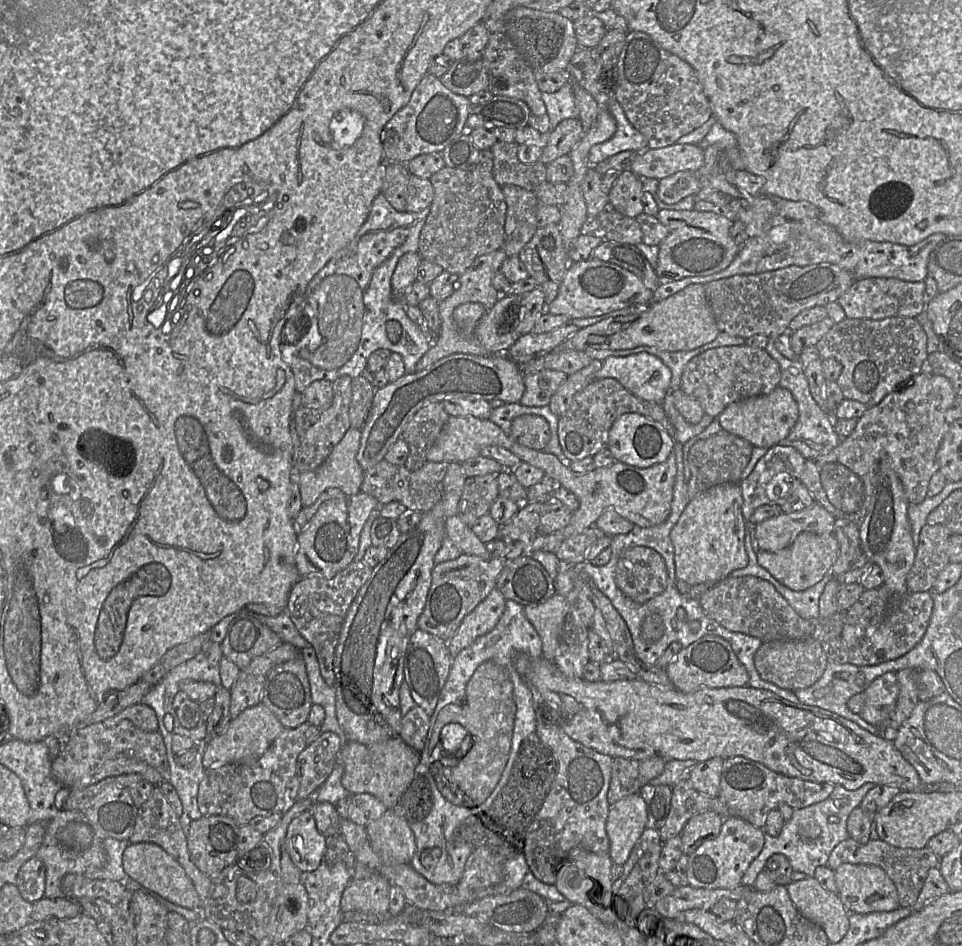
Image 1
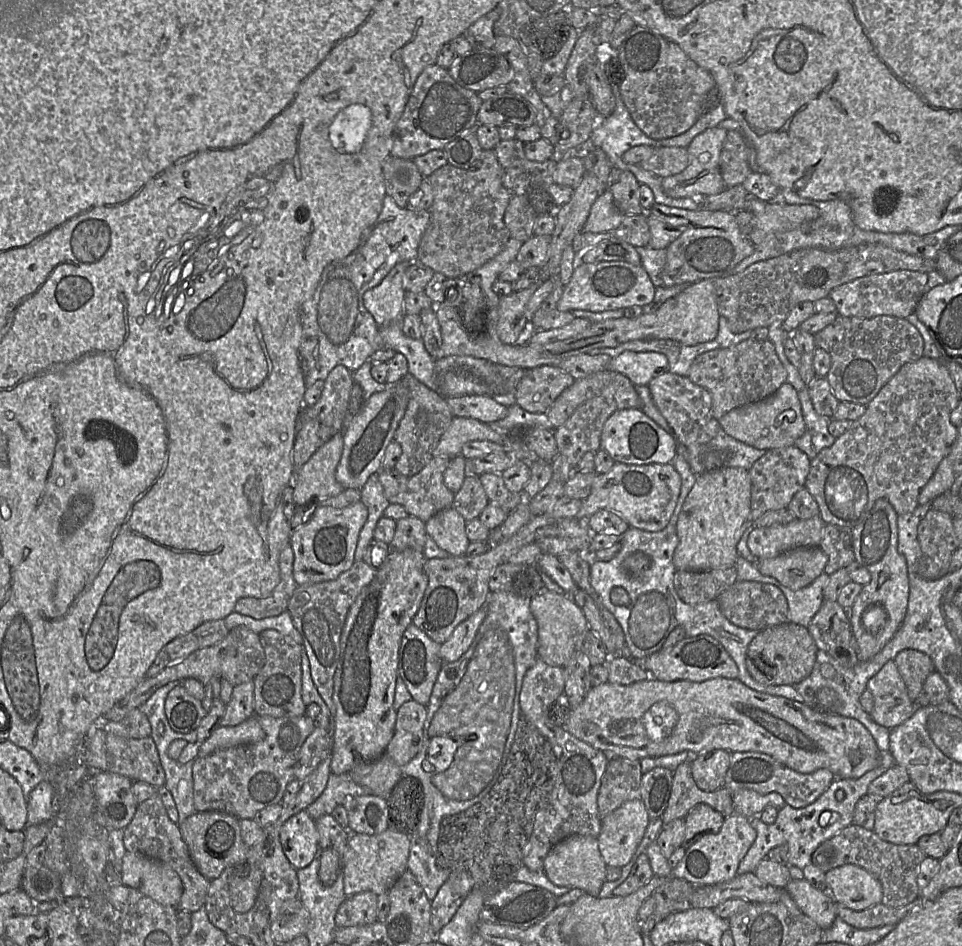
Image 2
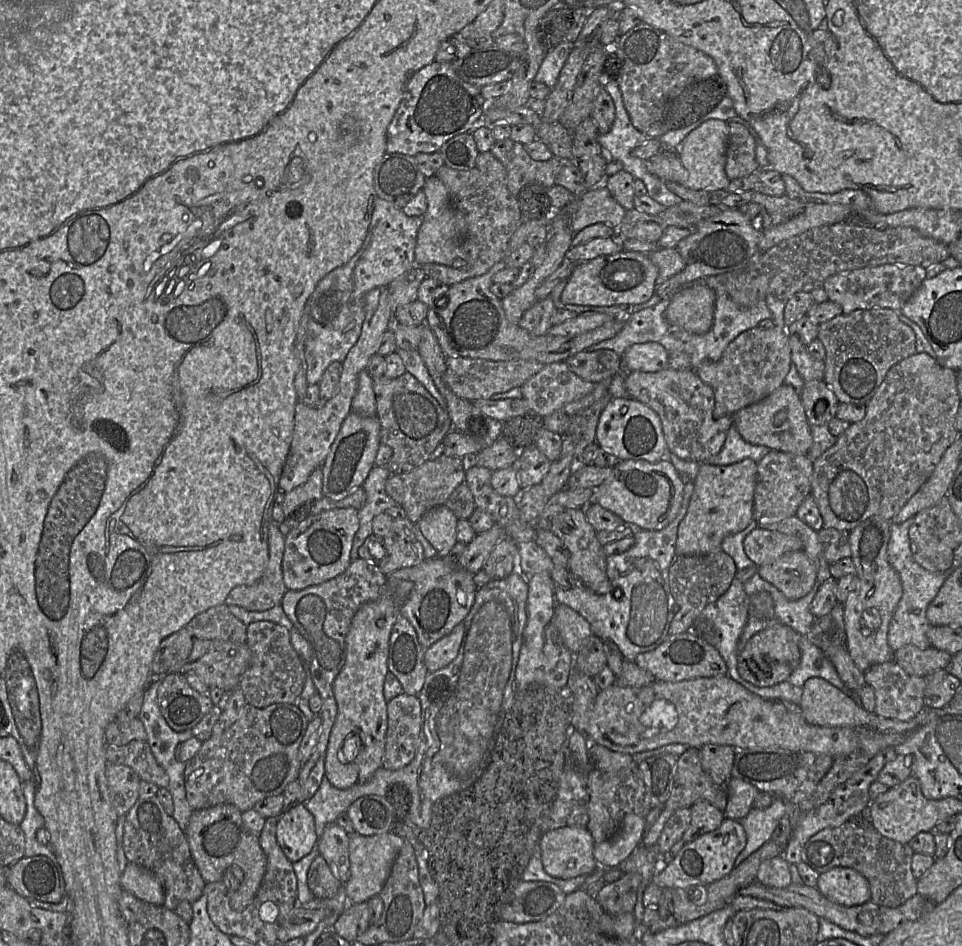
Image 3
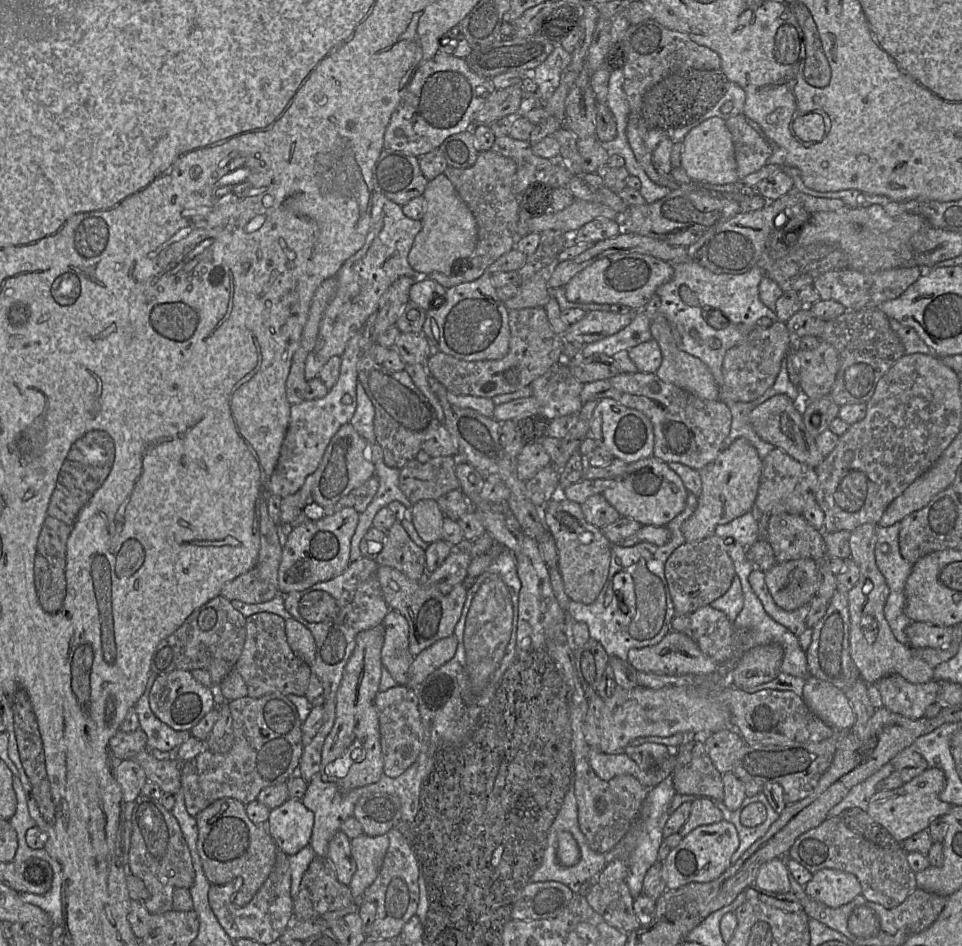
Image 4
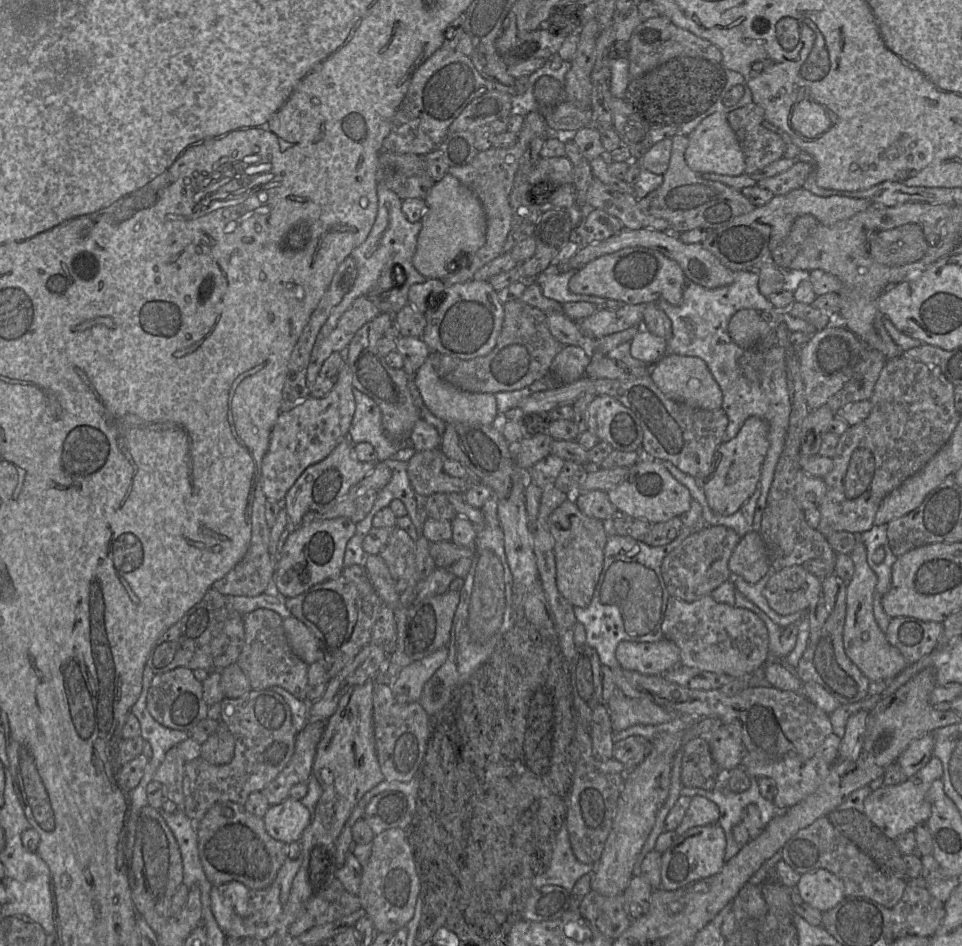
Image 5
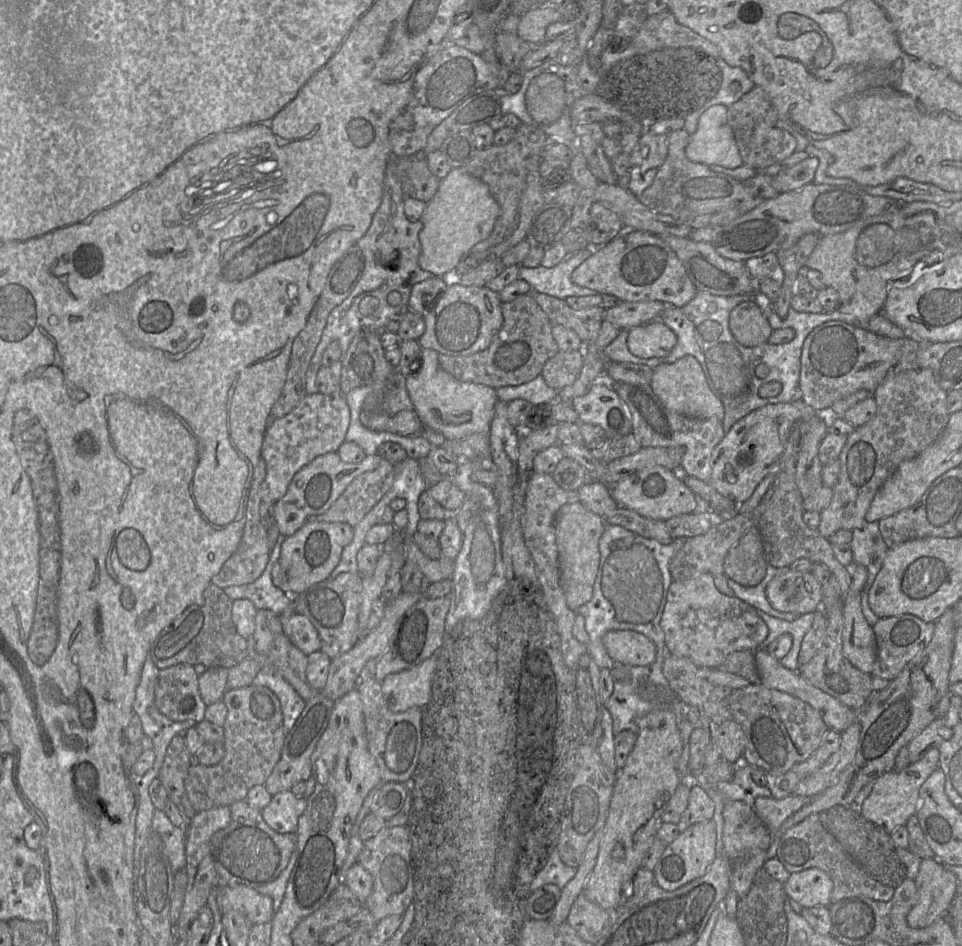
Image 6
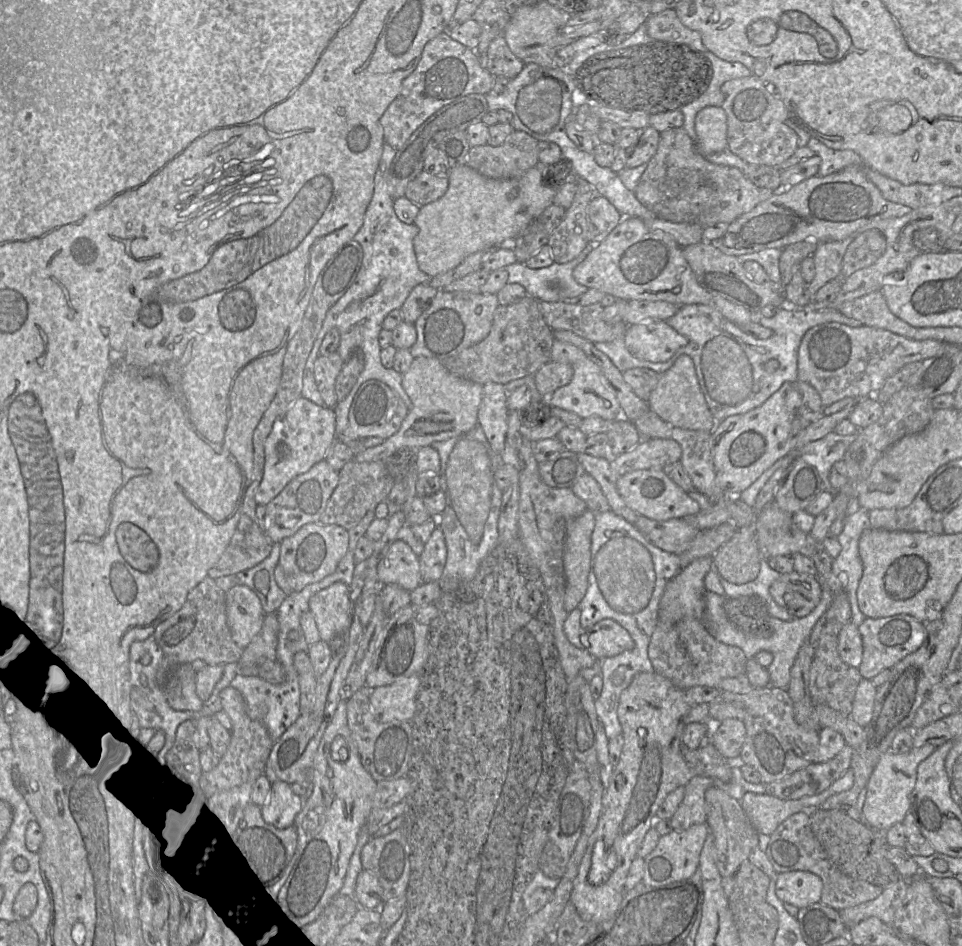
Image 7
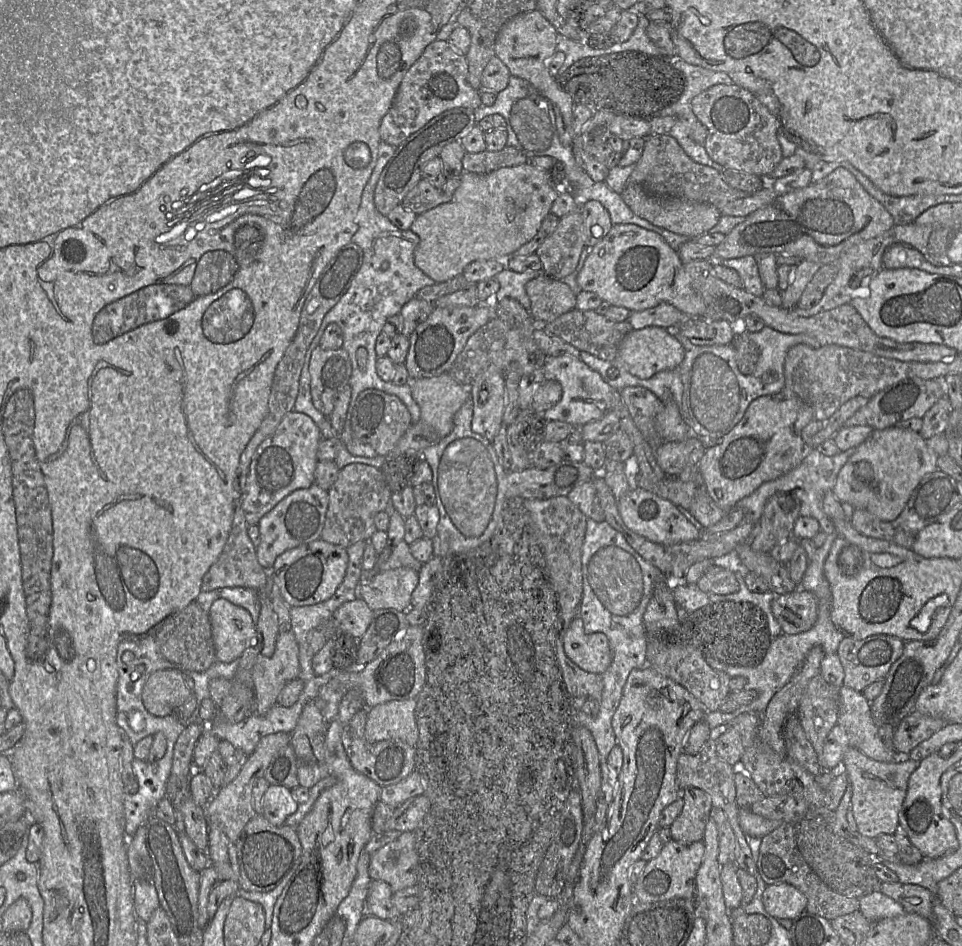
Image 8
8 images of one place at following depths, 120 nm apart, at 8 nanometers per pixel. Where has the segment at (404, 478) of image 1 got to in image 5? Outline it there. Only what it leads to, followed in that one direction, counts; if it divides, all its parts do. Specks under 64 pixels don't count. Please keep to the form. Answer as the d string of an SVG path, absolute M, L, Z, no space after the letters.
M440 449L415 452L407 461L407 474L416 494L429 497L436 493L464 494L476 484L473 478L449 476L443 468L446 457Z

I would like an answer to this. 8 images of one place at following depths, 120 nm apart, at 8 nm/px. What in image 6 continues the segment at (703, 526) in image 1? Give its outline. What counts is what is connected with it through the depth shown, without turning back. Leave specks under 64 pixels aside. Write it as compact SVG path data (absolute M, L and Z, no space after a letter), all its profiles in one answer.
M801 398L765 405L748 413L731 427L713 449L709 484L738 505L746 501L769 473L777 473L793 423L809 420L816 413L817 411Z

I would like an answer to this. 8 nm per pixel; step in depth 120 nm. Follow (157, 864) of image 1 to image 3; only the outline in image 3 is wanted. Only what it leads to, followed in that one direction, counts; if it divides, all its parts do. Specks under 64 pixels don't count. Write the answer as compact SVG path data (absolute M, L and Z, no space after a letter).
M128 861L121 876L123 890L153 905L163 906L165 893L159 879L149 870Z

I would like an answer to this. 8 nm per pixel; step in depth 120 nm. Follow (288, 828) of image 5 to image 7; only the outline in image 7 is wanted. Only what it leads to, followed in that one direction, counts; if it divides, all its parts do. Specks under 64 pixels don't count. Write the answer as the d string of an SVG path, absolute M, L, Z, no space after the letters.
M273 782L267 801L261 806L261 815L266 823L283 829L293 825L295 815L303 803L301 797L292 792L289 784Z

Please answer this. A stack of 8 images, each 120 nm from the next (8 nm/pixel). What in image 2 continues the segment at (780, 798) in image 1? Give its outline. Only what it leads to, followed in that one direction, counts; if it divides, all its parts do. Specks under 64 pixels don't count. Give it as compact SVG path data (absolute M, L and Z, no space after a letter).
M733 752L726 773L725 787L732 793L741 789L754 790L760 794L777 792L783 797L787 805L794 808L803 808L819 798L834 779L834 774L827 769L818 769L810 774L802 774L764 753Z

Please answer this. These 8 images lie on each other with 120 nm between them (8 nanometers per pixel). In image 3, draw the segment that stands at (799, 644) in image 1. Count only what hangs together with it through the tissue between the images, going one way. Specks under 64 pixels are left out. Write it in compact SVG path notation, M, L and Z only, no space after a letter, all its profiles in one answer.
M779 621L755 634L739 653L737 669L739 675L757 687L772 687L788 681L801 660L798 633Z

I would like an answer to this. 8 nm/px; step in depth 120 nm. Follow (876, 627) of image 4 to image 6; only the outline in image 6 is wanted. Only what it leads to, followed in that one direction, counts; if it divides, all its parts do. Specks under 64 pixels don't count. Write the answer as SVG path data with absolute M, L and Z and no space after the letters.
M854 562L849 568L851 585L843 605L843 654L853 666L871 675L877 658L877 644L861 606L868 573L866 567Z

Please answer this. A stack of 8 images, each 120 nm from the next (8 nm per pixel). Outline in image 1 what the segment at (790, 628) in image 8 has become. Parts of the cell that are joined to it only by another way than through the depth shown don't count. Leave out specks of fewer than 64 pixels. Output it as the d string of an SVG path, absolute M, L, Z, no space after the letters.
M803 532L787 548L777 552L760 550L757 559L759 565L780 583L791 590L803 591L821 581L827 573L831 573L838 553L839 543L833 534Z

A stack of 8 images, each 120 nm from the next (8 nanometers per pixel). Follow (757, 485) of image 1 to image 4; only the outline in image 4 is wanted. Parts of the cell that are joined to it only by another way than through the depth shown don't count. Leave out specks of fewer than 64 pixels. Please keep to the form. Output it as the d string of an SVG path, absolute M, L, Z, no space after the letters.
M775 447L762 460L755 505L762 514L787 512L802 515L804 511L817 504L817 480L817 473L814 468L798 462L782 449Z

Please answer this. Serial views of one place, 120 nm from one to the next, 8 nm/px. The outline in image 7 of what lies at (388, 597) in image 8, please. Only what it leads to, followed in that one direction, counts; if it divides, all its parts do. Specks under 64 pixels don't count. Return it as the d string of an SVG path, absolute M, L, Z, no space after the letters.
M401 540L392 543L386 556L378 563L377 573L378 578L385 585L397 585L410 592L424 583L420 573L419 556L407 543Z

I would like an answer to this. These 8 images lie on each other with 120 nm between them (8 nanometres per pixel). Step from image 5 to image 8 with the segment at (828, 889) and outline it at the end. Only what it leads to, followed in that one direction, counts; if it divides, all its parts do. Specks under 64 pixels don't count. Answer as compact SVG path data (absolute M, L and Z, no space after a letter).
M787 883L767 886L762 901L767 913L776 919L794 920L807 911L806 896Z

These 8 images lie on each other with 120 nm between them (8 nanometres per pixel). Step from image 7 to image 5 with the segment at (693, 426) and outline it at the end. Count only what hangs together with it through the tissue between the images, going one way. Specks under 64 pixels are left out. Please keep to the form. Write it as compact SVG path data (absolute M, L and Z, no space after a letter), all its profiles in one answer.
M676 354L664 355L651 368L650 376L657 387L672 400L704 410L716 410L722 407L722 390L701 358Z

